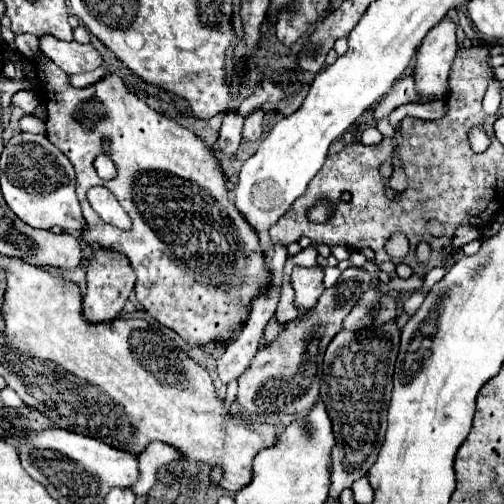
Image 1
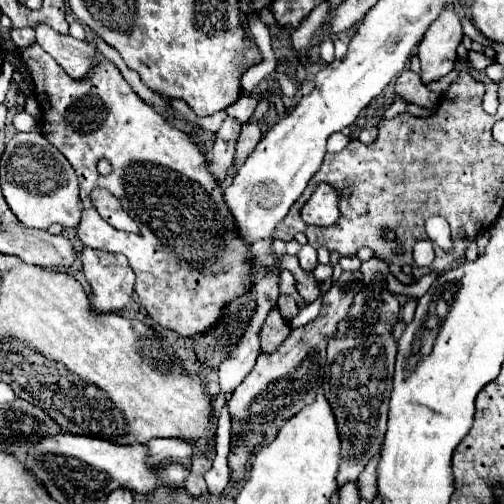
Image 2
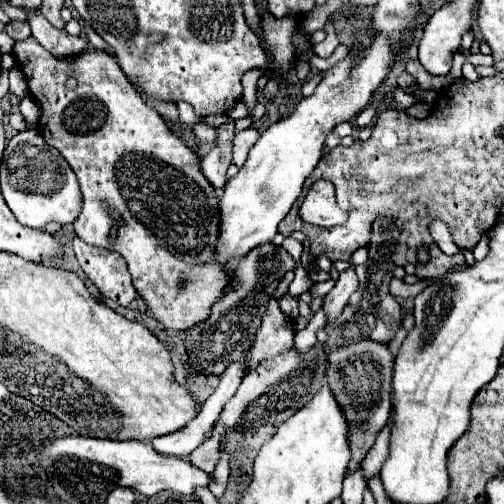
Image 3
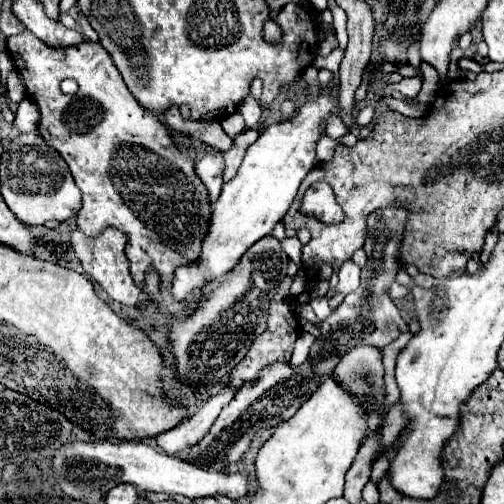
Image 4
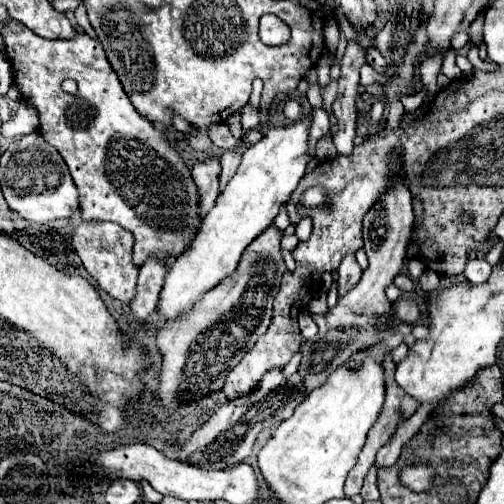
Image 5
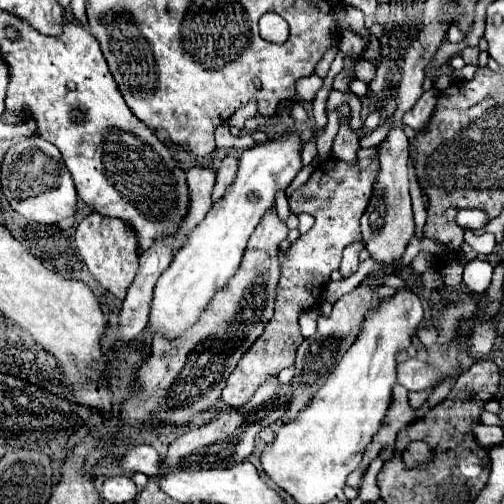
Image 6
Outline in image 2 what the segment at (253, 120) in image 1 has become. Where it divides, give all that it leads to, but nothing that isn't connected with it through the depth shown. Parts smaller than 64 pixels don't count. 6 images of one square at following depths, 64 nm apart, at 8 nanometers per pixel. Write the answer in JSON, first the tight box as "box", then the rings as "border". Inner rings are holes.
{"box":[232,124,262,172],"border":[[[244,124],[242,126],[242,132],[240,132],[240,138],[238,138],[238,144],[236,144],[234,164],[232,164],[234,172],[246,162],[246,158],[256,148],[256,144],[260,142],[260,138],[262,138],[262,132],[260,132],[258,124]]]}

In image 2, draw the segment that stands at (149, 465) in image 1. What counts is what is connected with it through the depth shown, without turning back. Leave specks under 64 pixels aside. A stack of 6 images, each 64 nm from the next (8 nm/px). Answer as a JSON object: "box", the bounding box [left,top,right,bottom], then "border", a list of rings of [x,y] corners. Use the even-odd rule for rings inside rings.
{"box":[148,438,196,462],"border":[[[156,438],[148,442],[152,462],[164,462],[164,460],[188,460],[192,452],[196,450],[196,444],[184,438]]]}

